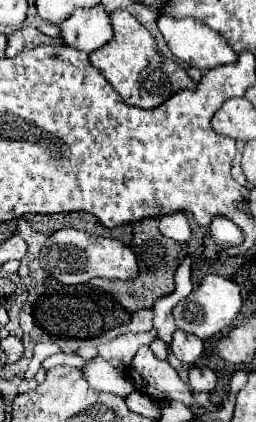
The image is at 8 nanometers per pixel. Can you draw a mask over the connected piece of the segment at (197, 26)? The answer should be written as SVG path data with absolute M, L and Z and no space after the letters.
M160 16L158 18L158 28L160 28L170 52L176 58L180 58L180 60L184 60L184 62L188 62L188 64L192 64L200 70L210 70L210 68L216 68L220 64L230 64L238 58L236 52L228 46L228 42L220 34L216 34L210 26L206 26L204 22L200 22L196 18L176 20L176 18L162 18Z

